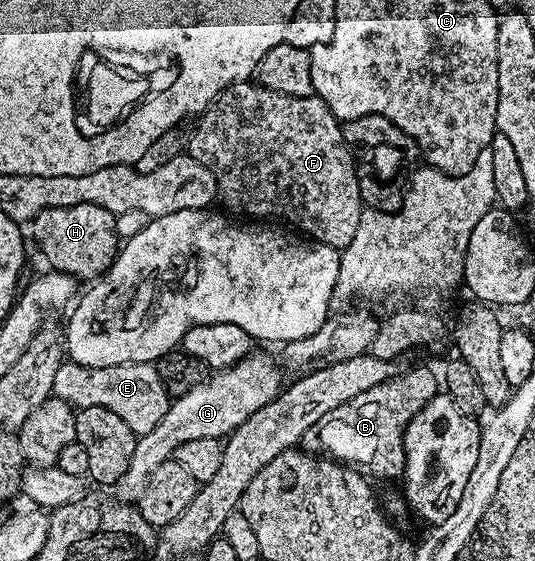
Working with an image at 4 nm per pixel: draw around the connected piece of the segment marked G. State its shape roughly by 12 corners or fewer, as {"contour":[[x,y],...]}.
{"contour":[[253,352],[175,397],[114,486],[137,501],[191,438],[226,438],[280,391]]}

